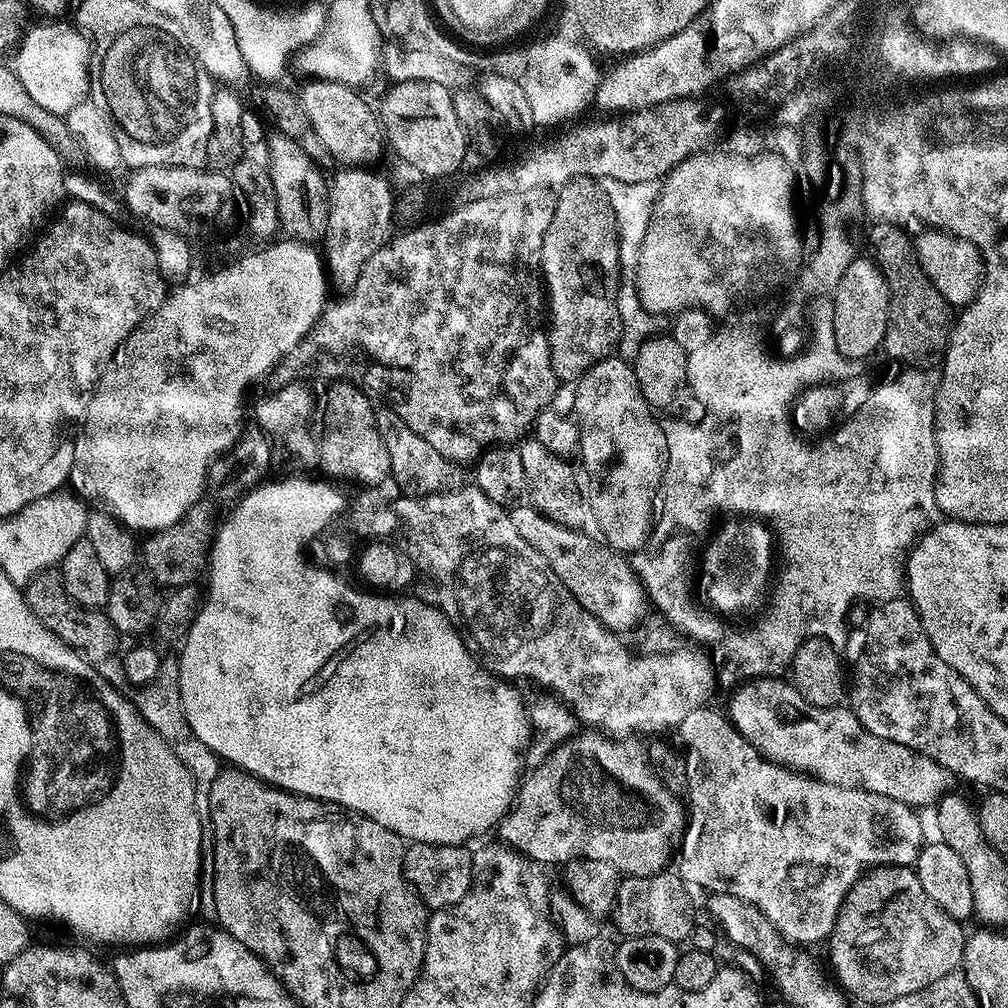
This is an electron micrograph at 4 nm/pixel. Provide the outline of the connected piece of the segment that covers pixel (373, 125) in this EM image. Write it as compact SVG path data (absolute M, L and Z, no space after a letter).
M315 80L305 83L304 89L298 92L298 107L308 119L308 124L312 127L312 132L318 134L322 142L325 153L329 157L333 156L344 166L372 166L380 156L380 138L382 142L382 128L378 123L377 113L363 100L361 93L355 88L348 88L346 85L329 83L326 80Z

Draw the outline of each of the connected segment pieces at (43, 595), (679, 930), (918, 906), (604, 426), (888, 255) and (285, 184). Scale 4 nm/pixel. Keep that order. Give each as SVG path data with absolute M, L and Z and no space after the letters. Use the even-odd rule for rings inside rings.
M49 570L39 578L32 581L23 589L24 600L30 606L30 610L62 643L70 646L75 652L79 652L89 662L101 662L112 656L116 648L118 633L114 625L108 620L107 615L100 610L89 610L77 607L68 597L61 580L61 573Z
M662 871L656 876L621 883L618 903L614 909L614 920L620 923L625 937L657 936L673 942L687 941L691 937L692 929L698 923L698 917L692 913L692 900L688 897L689 889L682 883L679 875L668 875L667 871Z
M877 866L857 880L848 892L832 934L826 941L828 960L836 971L839 987L849 997L857 996L868 1004L886 1006L892 1000L922 992L961 967L966 943L965 925L950 918L922 890L915 871L908 866Z
M609 354L597 361L583 377L575 382L574 387L576 392L574 416L580 426L580 450L578 456L579 459L584 459L584 468L588 471L589 478L596 483L596 489L593 490L592 496L590 492L591 519L593 521L596 519L596 524L600 527L601 534L604 535L602 537L603 543L607 547L621 554L636 554L649 543L649 536L651 536L653 531L654 509L658 504L658 489L661 481L664 479L665 457L667 456L667 440L664 437L663 427L659 423L656 425L656 420L652 417L655 416L653 409L649 408L648 403L644 401L644 395L638 386L635 367L629 361L621 359L619 355Z
M890 223L880 224L884 228L884 254L876 262L887 282L889 296L896 296L896 300L889 300L888 328L882 345L884 352L904 360L909 369L933 371L932 368L937 369L944 361L954 320L944 320L940 312L924 310L946 310L951 305L942 298L942 294L922 270L909 233Z
M272 134L272 137L269 138L266 171L273 182L277 214L282 218L285 225L293 224L294 227L300 228L301 233L299 232L299 235L304 238L308 238L312 228L316 232L321 231L323 233L328 227L327 199L323 195L316 196L324 184L324 176L315 167L319 168L312 157L305 152L299 139L283 134ZM312 196L316 197L312 200Z

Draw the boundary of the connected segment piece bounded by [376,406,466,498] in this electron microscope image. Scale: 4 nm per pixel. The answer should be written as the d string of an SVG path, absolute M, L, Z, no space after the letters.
M383 407L376 408L378 434L382 434L386 454L390 454L391 479L396 479L396 484L402 491L409 492L412 498L421 498L440 492L453 492L465 486L465 469L461 465L438 454L438 450L434 450L426 438L414 434L414 430L410 430L410 426L406 426L406 422L397 414L395 407Z

